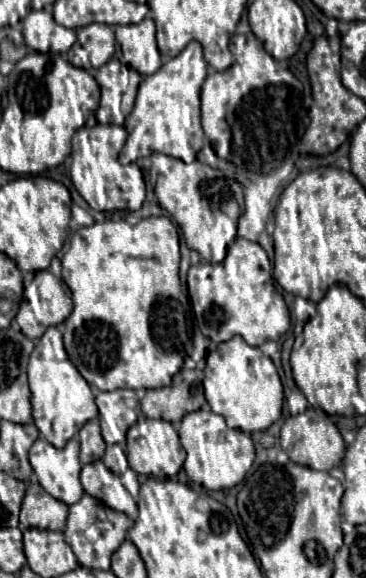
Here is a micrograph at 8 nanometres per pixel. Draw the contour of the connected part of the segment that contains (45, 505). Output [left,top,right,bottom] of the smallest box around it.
[19,481,67,531]

